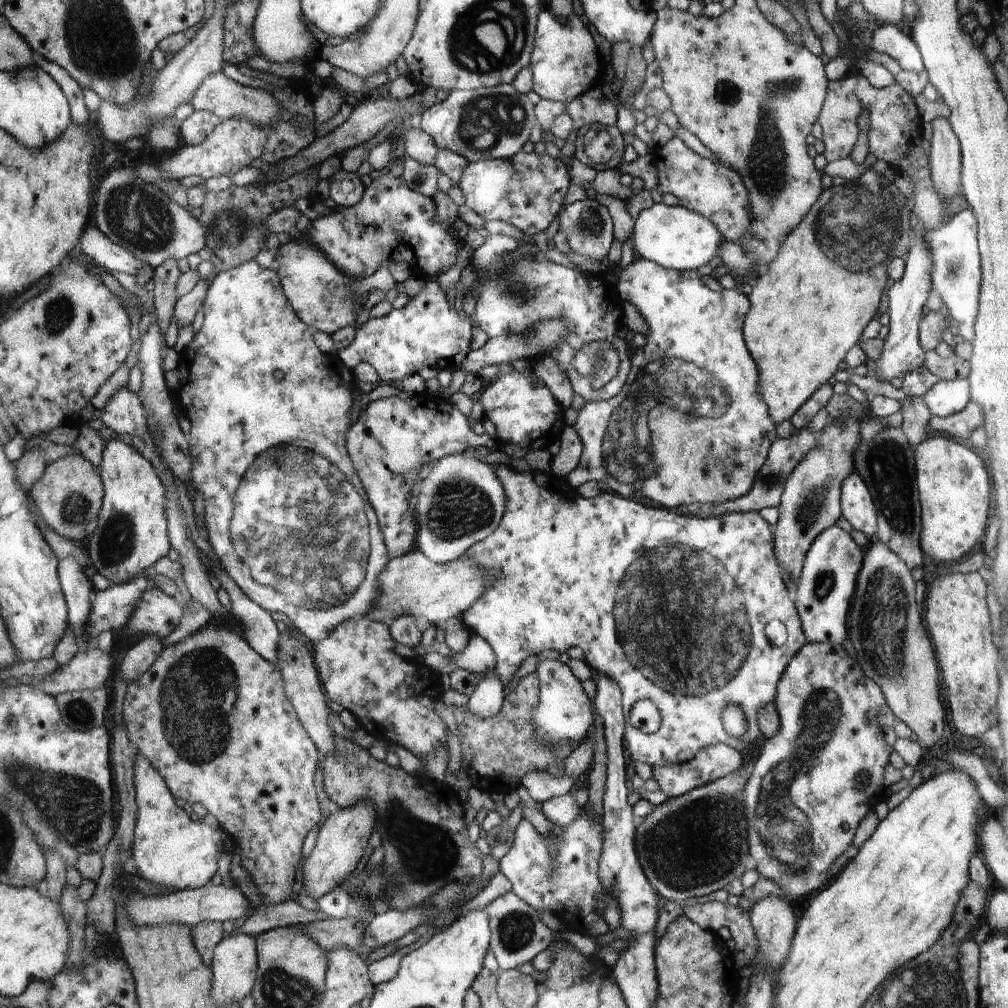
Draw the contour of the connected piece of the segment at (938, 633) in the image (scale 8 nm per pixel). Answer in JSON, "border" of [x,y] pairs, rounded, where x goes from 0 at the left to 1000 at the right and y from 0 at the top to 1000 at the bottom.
{"border":[[[970,568],[931,570],[921,583],[919,619],[931,643],[931,659],[939,686],[943,716],[950,726],[962,732],[973,732],[981,722],[990,719],[990,647],[984,637],[982,611],[978,601],[978,579]]]}

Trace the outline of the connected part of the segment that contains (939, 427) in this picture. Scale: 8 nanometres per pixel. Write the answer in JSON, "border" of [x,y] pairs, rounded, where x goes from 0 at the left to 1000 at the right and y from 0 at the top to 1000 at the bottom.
{"border":[[[966,398],[961,400],[956,408],[948,411],[932,414],[925,412],[922,417],[921,425],[929,427],[933,431],[940,431],[944,435],[954,435],[960,437],[964,429],[977,420],[977,411],[972,400]]]}

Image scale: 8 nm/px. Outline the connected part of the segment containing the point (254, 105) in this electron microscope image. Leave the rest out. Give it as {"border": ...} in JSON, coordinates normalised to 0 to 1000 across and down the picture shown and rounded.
{"border":[[[221,70],[207,75],[199,85],[189,103],[194,110],[208,110],[219,116],[220,120],[237,115],[244,116],[254,124],[271,124],[277,114],[278,102],[262,88],[253,88],[242,85],[230,77],[226,77]]]}

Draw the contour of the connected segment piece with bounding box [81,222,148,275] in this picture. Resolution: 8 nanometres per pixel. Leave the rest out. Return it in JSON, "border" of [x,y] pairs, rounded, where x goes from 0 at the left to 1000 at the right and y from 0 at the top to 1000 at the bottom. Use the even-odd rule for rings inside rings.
{"border":[[[91,220],[80,238],[83,253],[98,266],[109,270],[137,272],[143,262],[129,247],[115,242],[103,229]]]}

